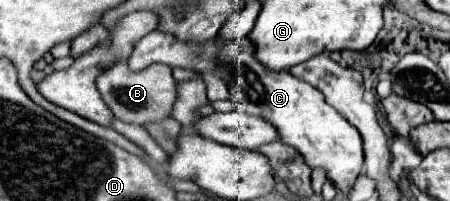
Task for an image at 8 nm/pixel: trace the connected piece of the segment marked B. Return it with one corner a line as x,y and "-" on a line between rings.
124,61
116,63
106,73
102,73
96,85
98,85
98,91
102,93
104,103
112,109
116,119
124,123
140,125
140,127
144,127
146,123
162,121
164,117
170,117
172,105
176,101
176,87
178,87
176,79
172,77
172,69
168,69
168,65
150,65
148,69
134,73
128,69

